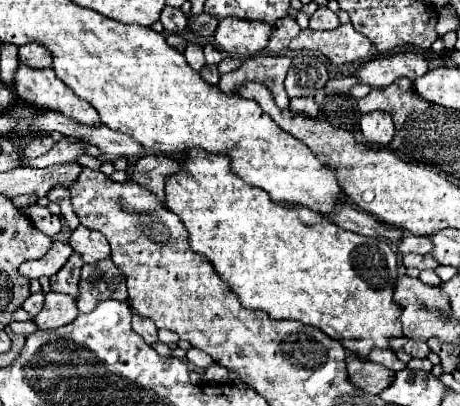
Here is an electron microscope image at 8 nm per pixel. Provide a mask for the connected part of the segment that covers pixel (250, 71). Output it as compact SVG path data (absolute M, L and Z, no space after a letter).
M258 54L252 56L250 60L244 60L242 66L236 72L224 74L220 78L220 90L226 94L236 94L236 88L248 80L266 84L270 92L276 98L276 104L280 108L286 108L290 104L290 98L284 90L284 78L290 68L290 58L288 56L268 56L268 54Z

